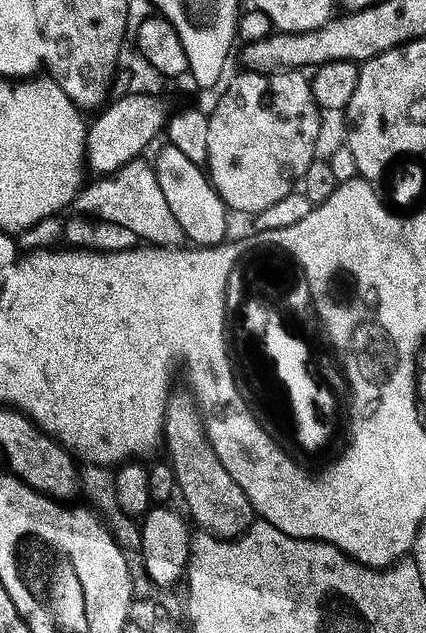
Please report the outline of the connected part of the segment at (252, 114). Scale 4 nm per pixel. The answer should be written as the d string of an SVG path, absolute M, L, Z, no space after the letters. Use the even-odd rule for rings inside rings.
M244 70L241 73L241 76L233 78L232 85L228 88L228 93L220 100L220 105L213 112L210 112L210 142L208 143L206 168L210 173L213 187L216 188L216 192L221 196L228 208L233 213L245 212L246 215L256 218L259 217L261 212L270 210L272 206L278 206L287 196L293 195L297 191L298 185L303 181L307 171L310 170L313 160L317 159L316 143L320 140L320 116L322 116L322 109L316 104L309 77L303 71L293 70L290 72L265 74Z

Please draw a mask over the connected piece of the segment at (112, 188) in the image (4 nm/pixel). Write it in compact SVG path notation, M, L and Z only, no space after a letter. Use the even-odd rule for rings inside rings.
M144 158L135 160L113 175L97 179L94 181L96 183L92 185L89 183L83 187L73 202L73 213L123 226L126 230L133 231L139 241L153 247L183 247L186 242L184 232L170 212L153 163L146 160Z

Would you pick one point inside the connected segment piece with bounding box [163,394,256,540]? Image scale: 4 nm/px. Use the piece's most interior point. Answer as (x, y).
(217, 504)

